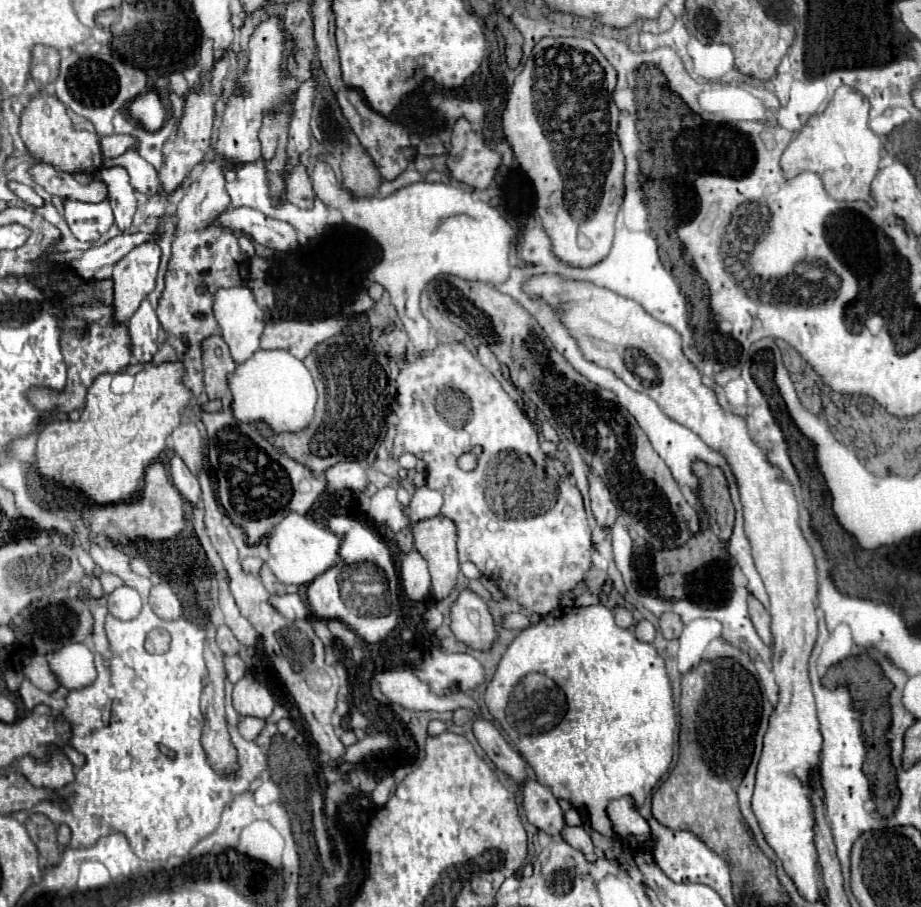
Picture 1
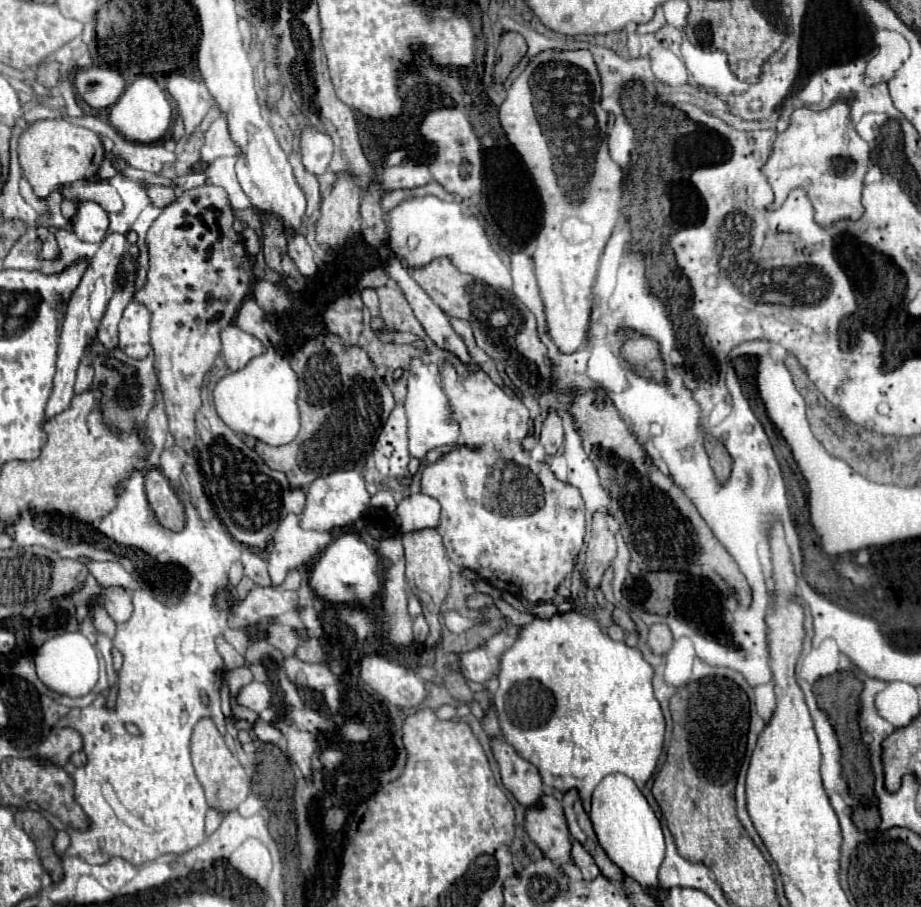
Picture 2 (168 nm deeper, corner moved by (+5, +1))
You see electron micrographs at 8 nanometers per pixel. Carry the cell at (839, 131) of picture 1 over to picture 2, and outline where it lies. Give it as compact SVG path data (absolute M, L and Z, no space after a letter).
M835 101L835 105L825 111L795 109L789 127L775 137L771 155L761 167L761 173L775 193L775 199L767 209L779 209L789 191L803 189L815 207L815 221L821 227L831 227L841 219L857 221L863 215L861 189L867 167L869 145L857 135L845 101Z

